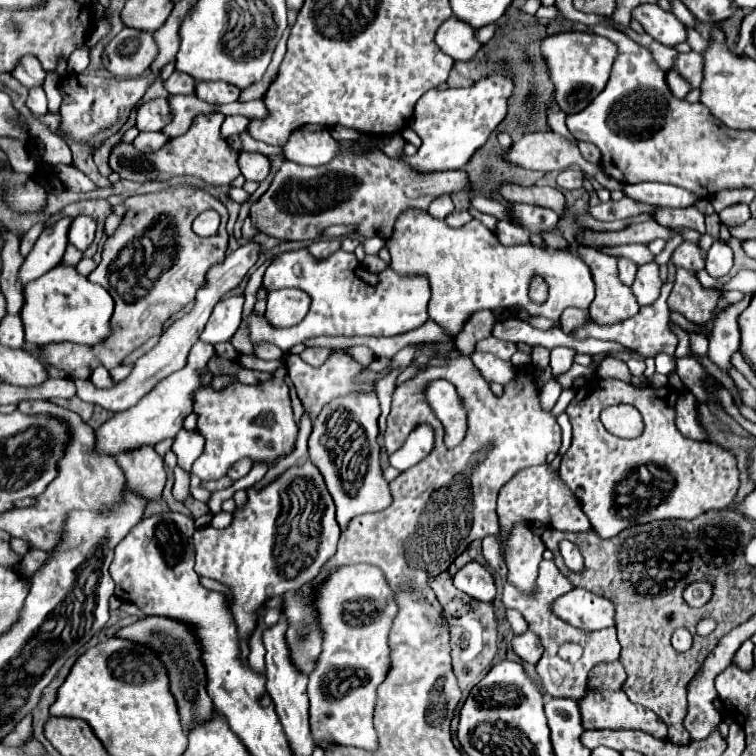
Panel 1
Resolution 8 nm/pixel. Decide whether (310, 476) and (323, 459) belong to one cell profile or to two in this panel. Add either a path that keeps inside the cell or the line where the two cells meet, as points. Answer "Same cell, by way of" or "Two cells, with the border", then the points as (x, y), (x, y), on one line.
Two cells, with the border (310, 458), (324, 476), (326, 487), (335, 503), (336, 521), (342, 531)

